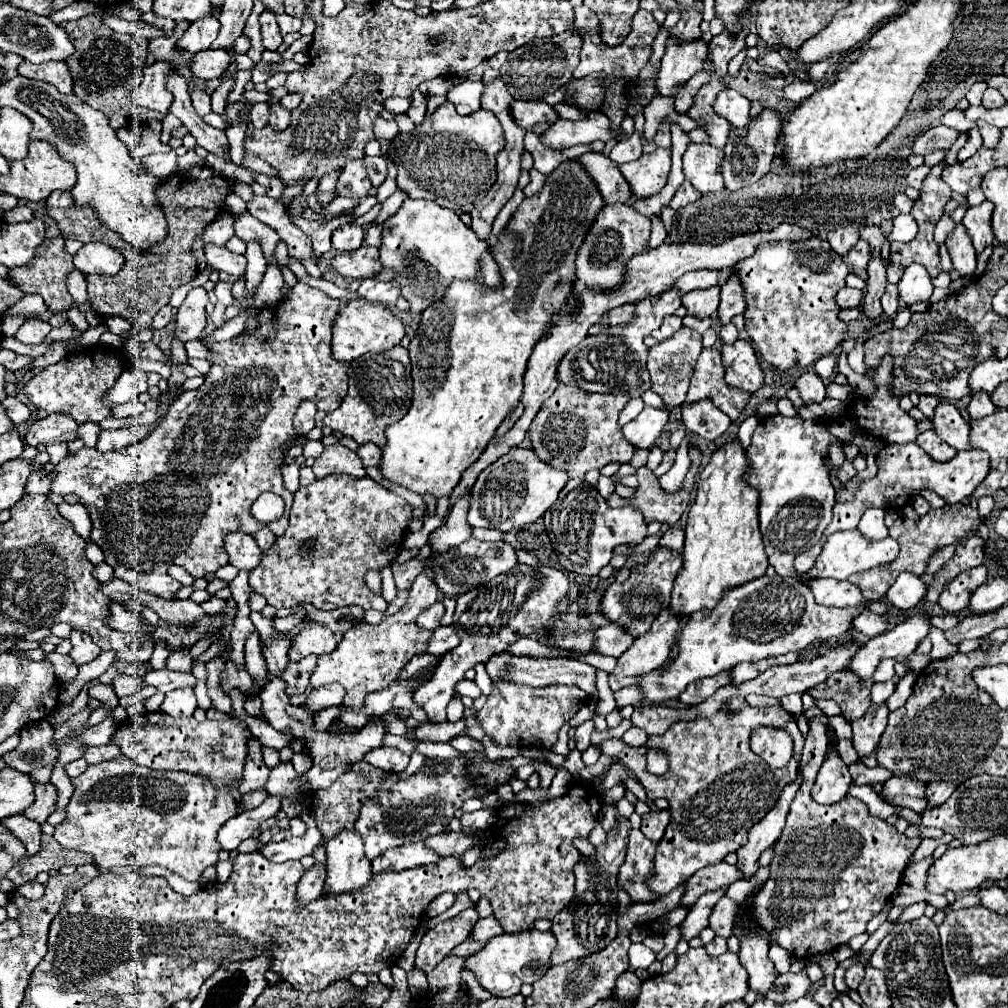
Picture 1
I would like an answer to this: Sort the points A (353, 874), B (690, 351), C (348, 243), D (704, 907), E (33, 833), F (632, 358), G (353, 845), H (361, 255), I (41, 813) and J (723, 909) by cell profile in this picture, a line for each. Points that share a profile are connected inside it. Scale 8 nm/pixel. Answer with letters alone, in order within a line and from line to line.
A G
B
C
D
E
F
H
I
J

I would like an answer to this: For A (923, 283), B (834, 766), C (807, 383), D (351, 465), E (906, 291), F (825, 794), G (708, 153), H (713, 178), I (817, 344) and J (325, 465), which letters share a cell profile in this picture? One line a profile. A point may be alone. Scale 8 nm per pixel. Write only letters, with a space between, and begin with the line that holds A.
A E
B F
C
D J
G H
I

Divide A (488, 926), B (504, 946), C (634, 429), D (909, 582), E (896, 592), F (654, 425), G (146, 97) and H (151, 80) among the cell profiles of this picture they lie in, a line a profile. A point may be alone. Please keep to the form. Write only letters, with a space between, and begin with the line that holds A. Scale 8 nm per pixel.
A
B
C F
D E
G H

